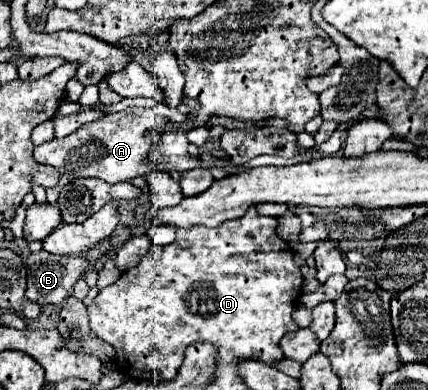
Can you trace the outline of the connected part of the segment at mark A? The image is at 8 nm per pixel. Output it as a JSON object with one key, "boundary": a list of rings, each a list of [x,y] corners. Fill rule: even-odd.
{"boundary":[[[127,108],[117,114],[107,114],[95,122],[87,122],[79,130],[61,140],[51,140],[43,146],[37,146],[33,158],[39,164],[53,166],[61,174],[59,184],[47,190],[47,202],[55,206],[61,188],[77,178],[99,178],[107,184],[117,184],[147,174],[147,170],[153,170],[153,166],[147,166],[147,150],[151,150],[153,146],[151,128],[153,128],[151,110]]]}

